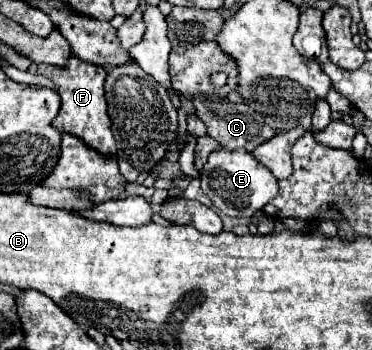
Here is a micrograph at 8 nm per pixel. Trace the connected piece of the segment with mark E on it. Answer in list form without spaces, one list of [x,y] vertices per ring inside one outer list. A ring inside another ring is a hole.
[[[219,148],[211,154],[213,156],[209,156],[207,164],[201,170],[201,188],[219,212],[235,218],[251,218],[255,212],[263,210],[263,206],[271,198],[277,196],[277,178],[265,166],[261,166],[249,152]]]

